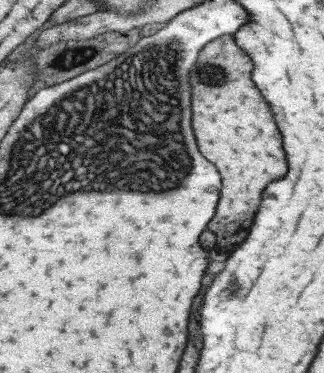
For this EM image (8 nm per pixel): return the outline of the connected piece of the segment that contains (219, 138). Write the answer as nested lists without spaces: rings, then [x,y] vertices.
[[[222,35],[208,43],[196,63],[200,67],[196,67],[196,75],[192,75],[192,87],[196,87],[194,129],[200,143],[200,151],[204,151],[204,155],[208,155],[208,159],[212,159],[216,167],[220,167],[221,176],[224,177],[224,195],[221,193],[219,209],[207,230],[216,233],[219,250],[231,253],[243,245],[251,233],[255,217],[265,199],[264,189],[269,187],[272,181],[280,181],[288,173],[288,152],[284,153],[284,135],[280,135],[278,131],[274,113],[253,79],[254,60],[244,48],[236,44],[235,36]]]

